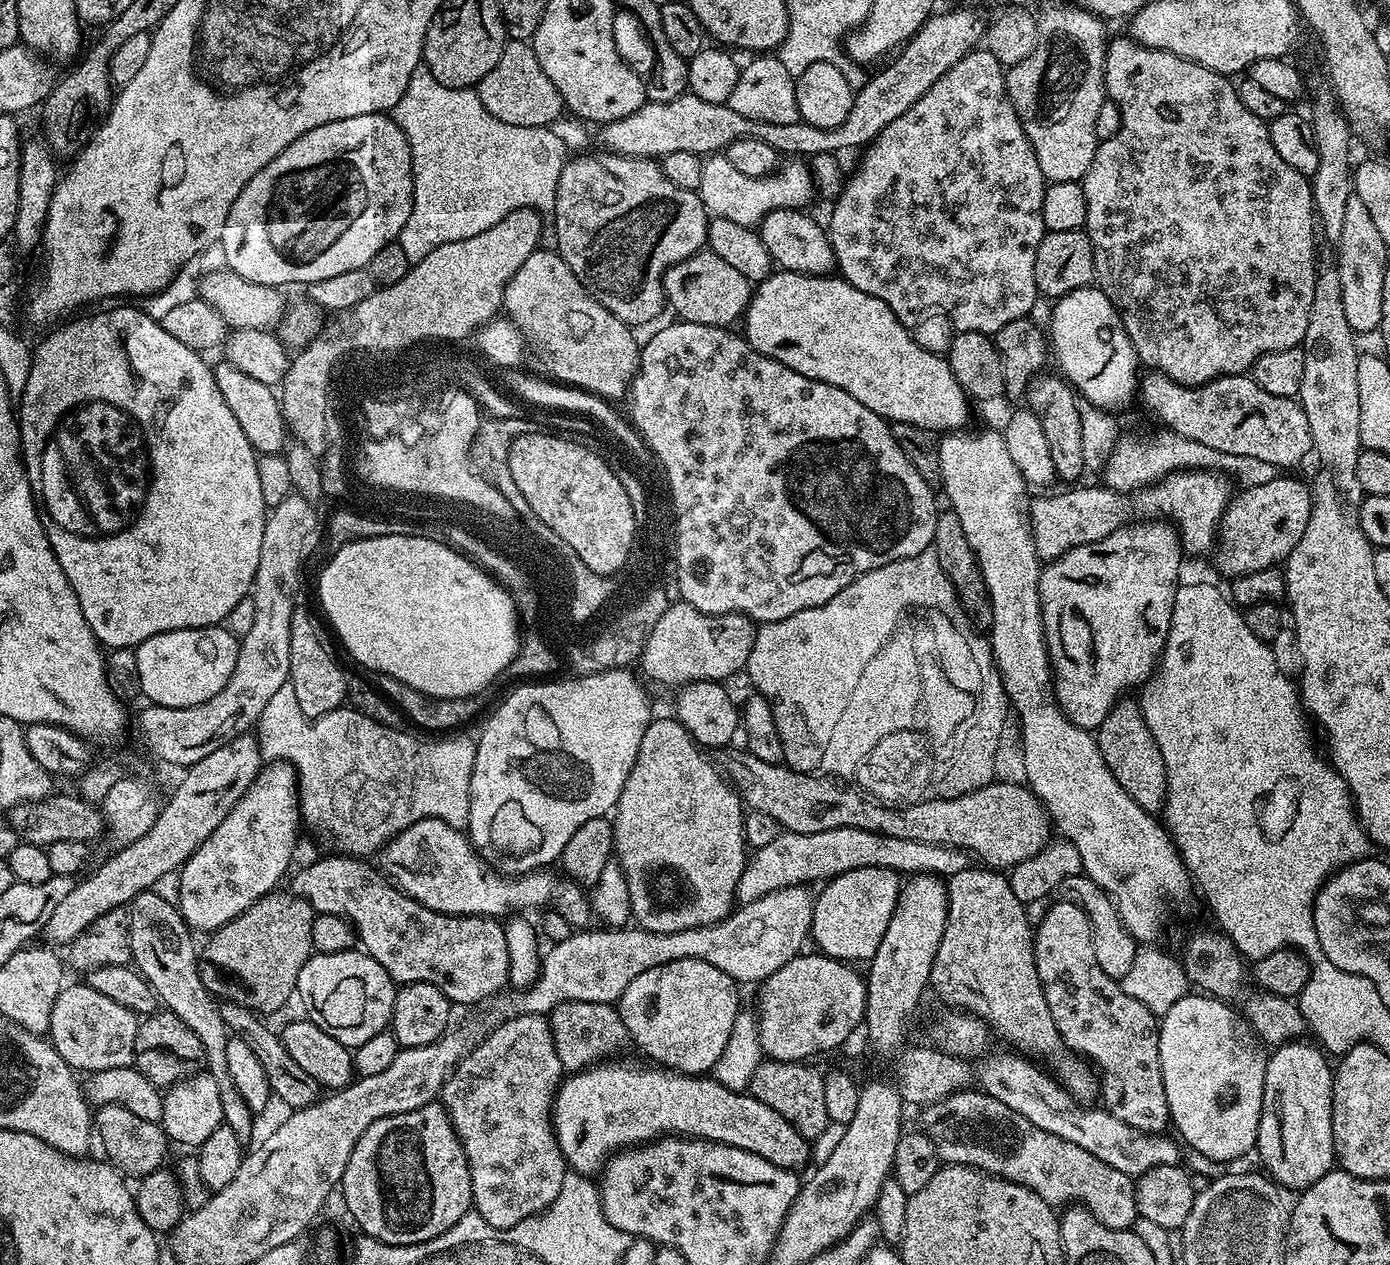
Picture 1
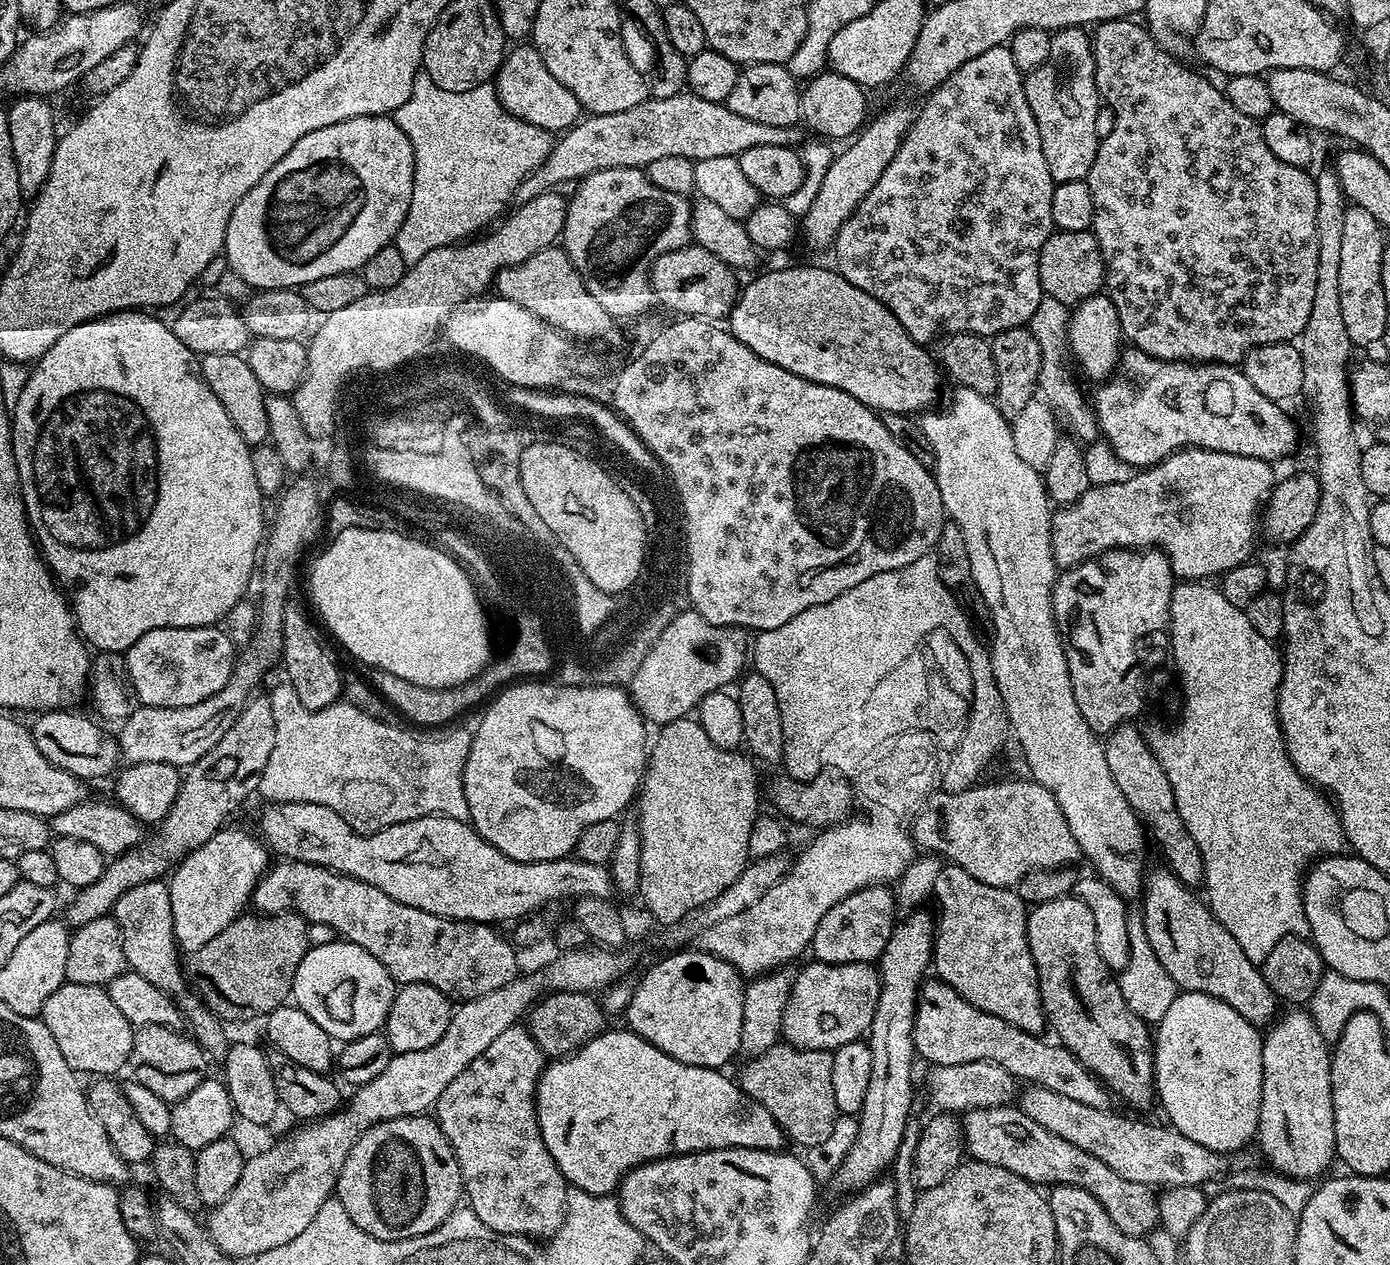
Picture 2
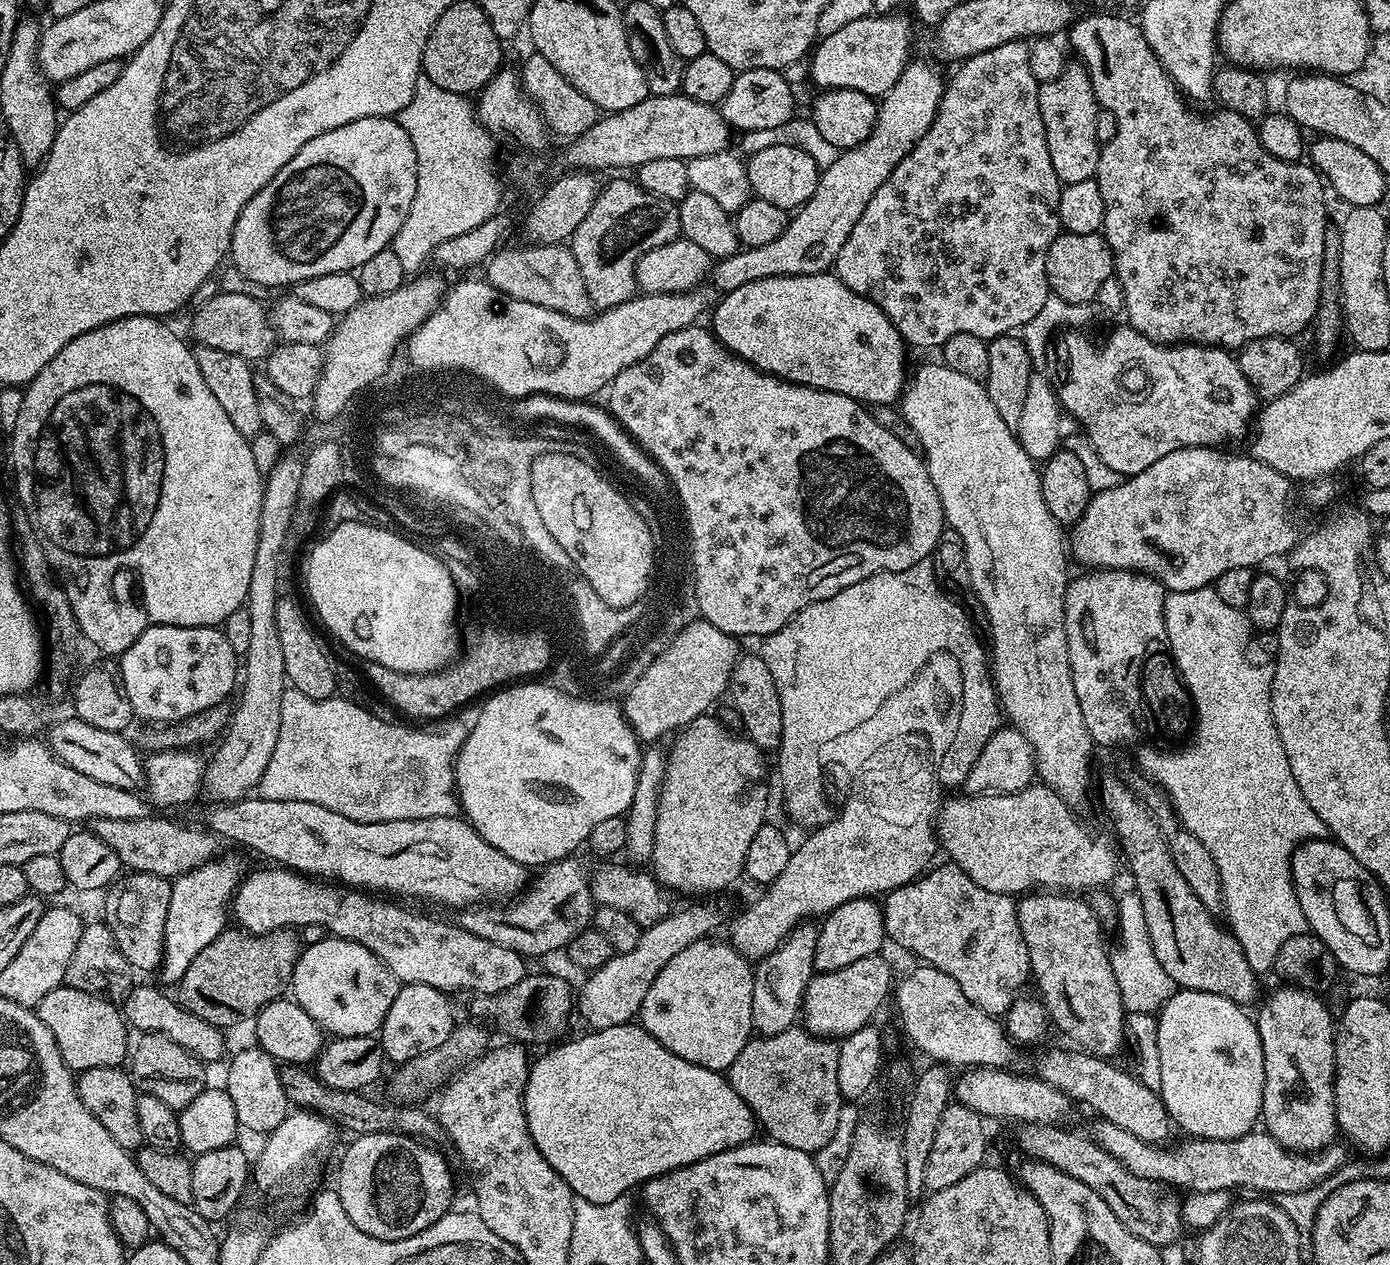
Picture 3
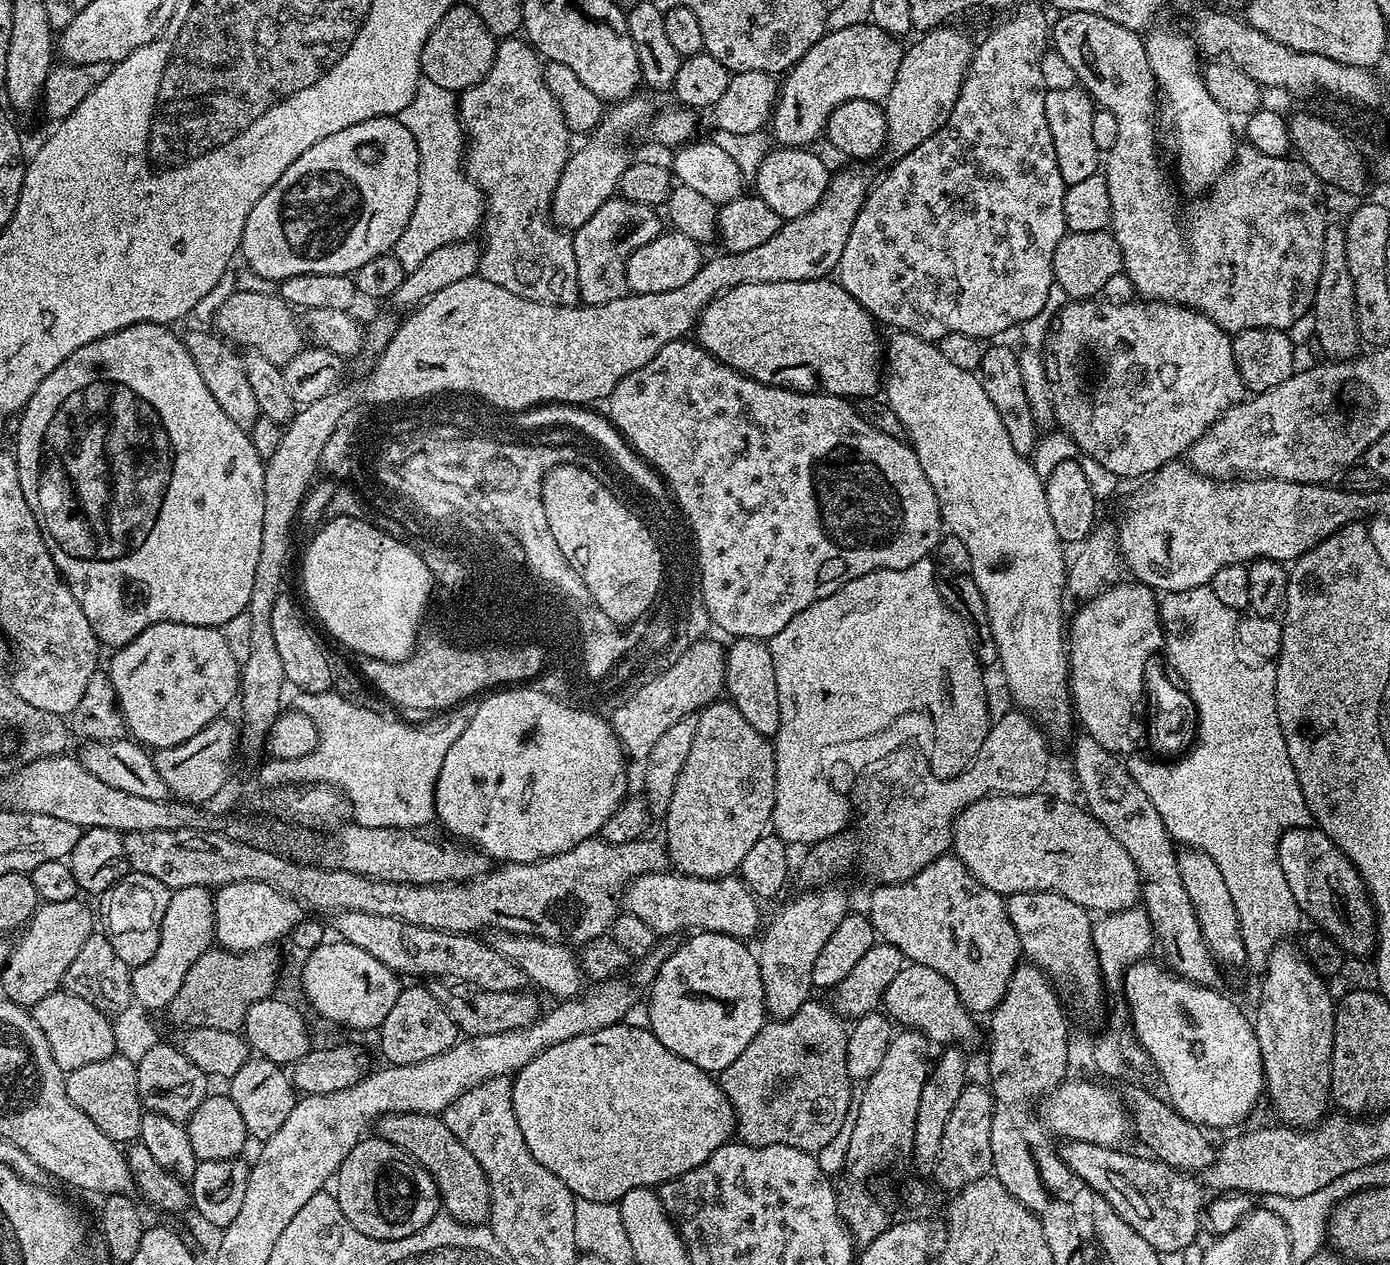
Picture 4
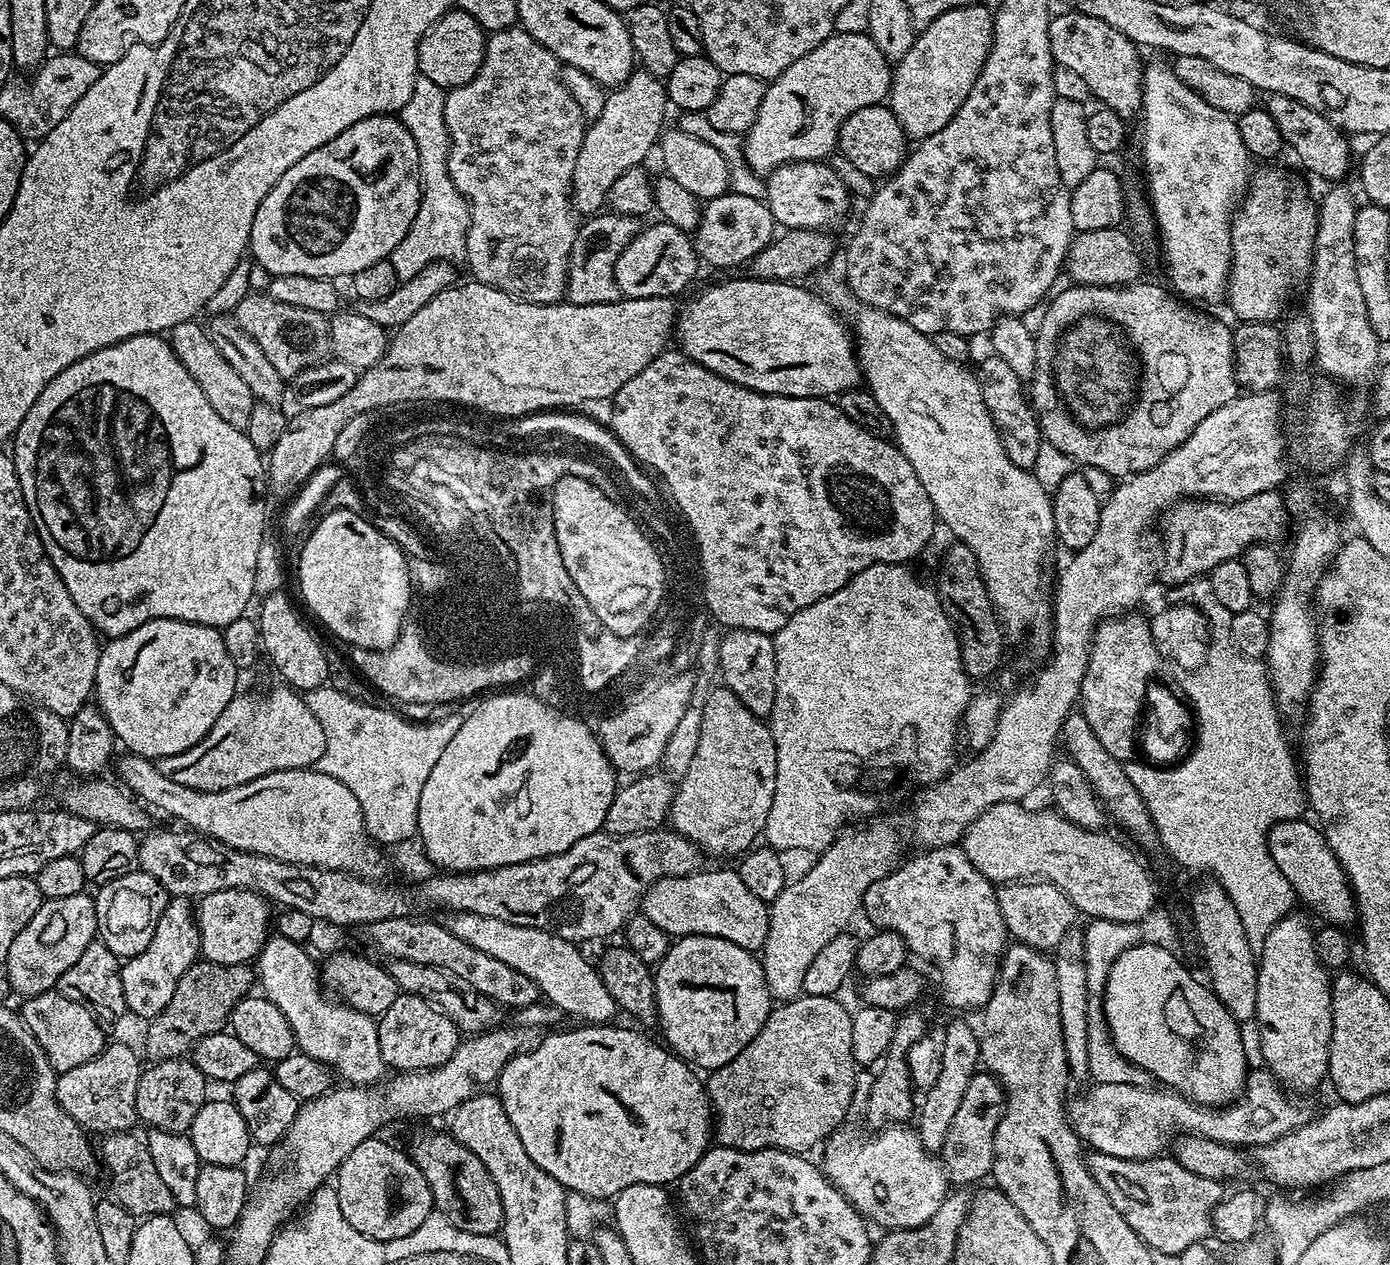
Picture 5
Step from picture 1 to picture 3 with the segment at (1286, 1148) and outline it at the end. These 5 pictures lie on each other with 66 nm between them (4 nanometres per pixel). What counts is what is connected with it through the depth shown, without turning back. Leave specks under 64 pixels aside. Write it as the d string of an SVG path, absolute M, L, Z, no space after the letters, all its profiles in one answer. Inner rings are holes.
M1282 986L1277 992L1272 992L1268 996L1268 1001L1264 1005L1259 1005L1260 1013L1255 1013L1256 1029L1262 1038L1262 1058L1264 1059L1264 1107L1262 1109L1262 1124L1267 1132L1274 1137L1284 1148L1289 1148L1291 1152L1302 1152L1311 1154L1320 1152L1333 1143L1337 1137L1336 1127L1336 1107L1334 1106L1334 1078L1336 1077L1336 1034L1334 1031L1334 1018L1328 1014L1327 1008L1315 991L1305 990L1297 986Z

